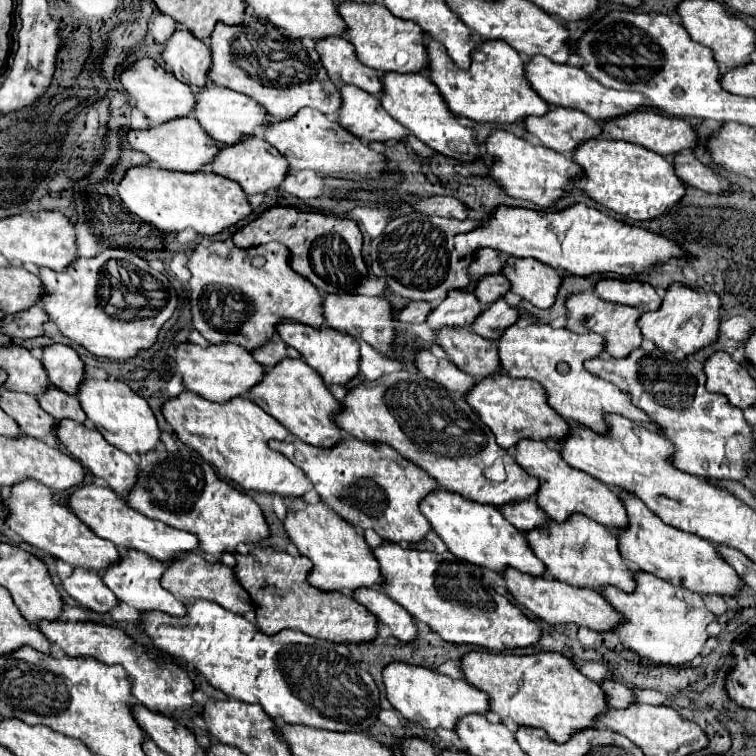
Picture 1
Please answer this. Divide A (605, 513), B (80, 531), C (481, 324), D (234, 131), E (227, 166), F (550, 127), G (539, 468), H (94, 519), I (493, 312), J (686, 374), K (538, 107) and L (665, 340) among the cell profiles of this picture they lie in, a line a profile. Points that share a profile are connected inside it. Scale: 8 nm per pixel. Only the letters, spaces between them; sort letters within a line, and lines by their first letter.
A G
B
C I
D
E
F
H
J
K
L

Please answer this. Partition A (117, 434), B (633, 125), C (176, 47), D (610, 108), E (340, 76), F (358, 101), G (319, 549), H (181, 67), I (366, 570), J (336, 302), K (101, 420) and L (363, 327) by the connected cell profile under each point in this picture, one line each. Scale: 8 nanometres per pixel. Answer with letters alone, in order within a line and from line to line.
A K
B
C H
D
E
F
G I
J L

